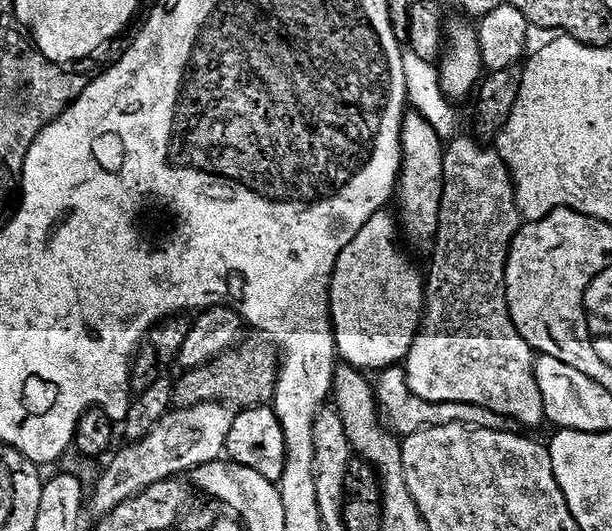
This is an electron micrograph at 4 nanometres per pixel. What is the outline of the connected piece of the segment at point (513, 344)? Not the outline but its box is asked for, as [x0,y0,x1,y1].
[405,134,544,427]

